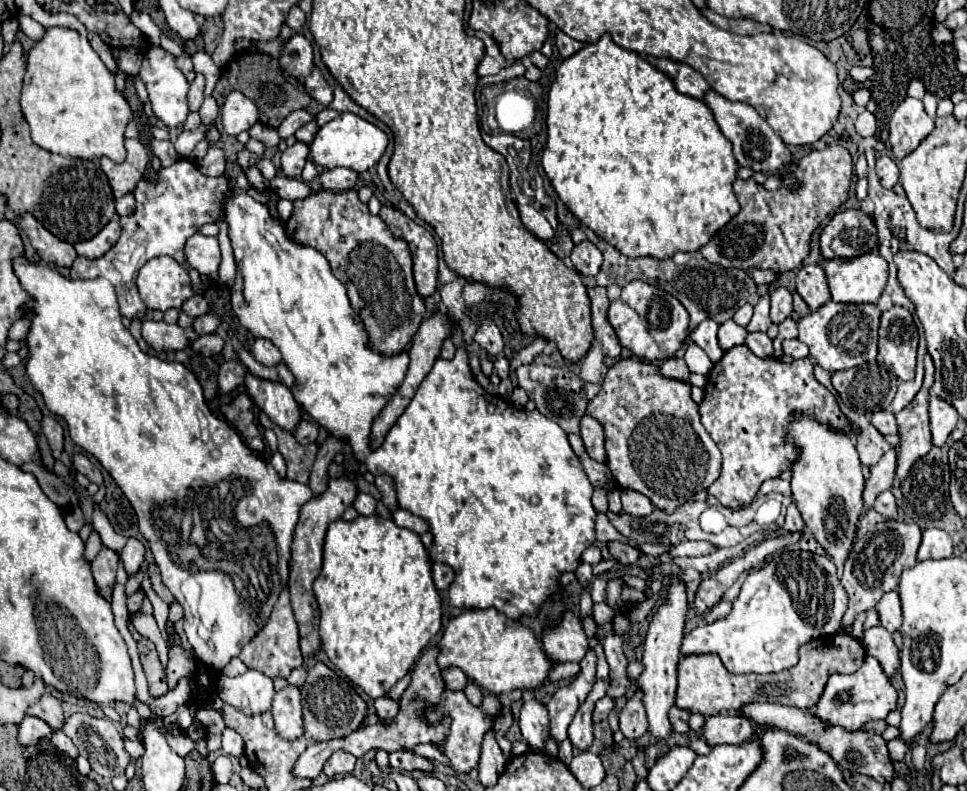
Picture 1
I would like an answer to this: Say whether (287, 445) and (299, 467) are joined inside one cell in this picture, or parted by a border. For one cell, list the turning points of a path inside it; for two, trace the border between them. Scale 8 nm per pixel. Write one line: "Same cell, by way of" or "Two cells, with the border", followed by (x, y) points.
Same cell, by way of (293, 455)

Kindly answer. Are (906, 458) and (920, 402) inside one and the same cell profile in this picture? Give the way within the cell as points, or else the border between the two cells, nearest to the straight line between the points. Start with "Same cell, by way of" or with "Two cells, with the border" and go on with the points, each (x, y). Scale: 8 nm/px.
Same cell, by way of (906, 450), (921, 424)

